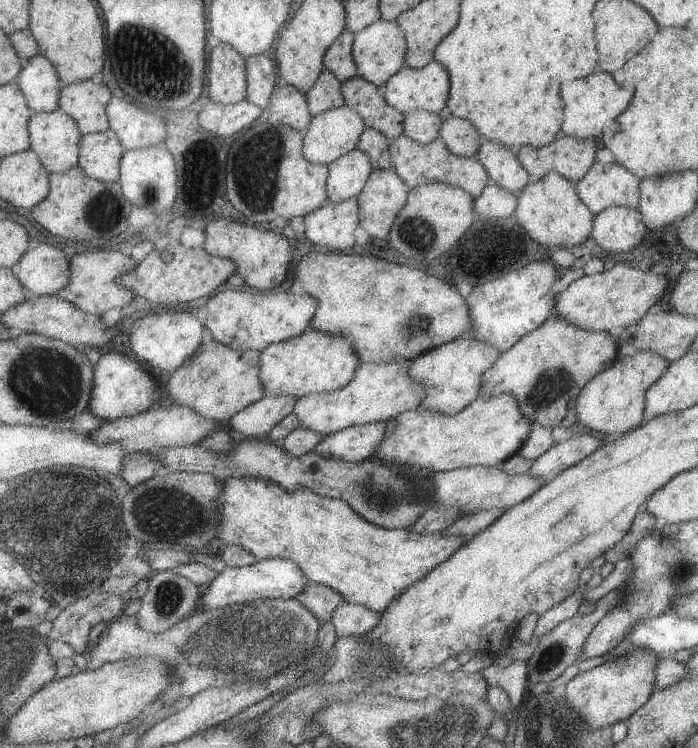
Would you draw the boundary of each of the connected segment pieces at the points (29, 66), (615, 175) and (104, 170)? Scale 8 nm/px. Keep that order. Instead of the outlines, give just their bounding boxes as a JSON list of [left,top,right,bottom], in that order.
[[17,53,64,113],[575,161,640,215],[79,129,127,182]]

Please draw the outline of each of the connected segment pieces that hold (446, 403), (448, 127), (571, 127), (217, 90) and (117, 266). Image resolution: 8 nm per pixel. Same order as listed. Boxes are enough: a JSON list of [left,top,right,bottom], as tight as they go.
[[406,336,499,415],[440,117,482,158],[560,72,633,141],[208,42,248,105],[57,248,138,316]]

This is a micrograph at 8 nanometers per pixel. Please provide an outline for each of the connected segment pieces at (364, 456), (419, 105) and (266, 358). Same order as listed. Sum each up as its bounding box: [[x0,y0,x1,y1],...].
[[313,421,386,462],[383,61,449,114],[261,328,361,399]]

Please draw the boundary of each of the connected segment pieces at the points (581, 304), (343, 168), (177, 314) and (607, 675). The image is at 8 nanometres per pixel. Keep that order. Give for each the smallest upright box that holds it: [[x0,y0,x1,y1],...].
[[553,262,667,332],[329,149,373,203],[131,311,208,373],[563,648,655,730]]

